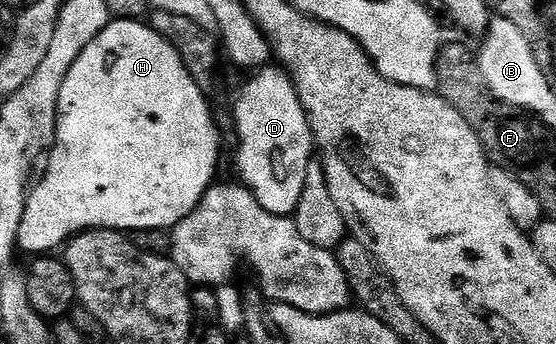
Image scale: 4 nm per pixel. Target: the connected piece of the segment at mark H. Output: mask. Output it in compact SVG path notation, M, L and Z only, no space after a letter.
M114 19L108 23L94 40L85 47L83 54L71 66L67 78L61 87L59 102L57 103L57 135L51 151L48 153L49 165L45 168L45 177L41 181L32 185L25 201L25 213L23 223L19 226L17 235L18 249L23 253L37 252L33 254L49 254L60 249L69 243L74 236L79 236L83 232L88 232L95 228L107 228L110 230L120 230L125 234L132 234L143 231L146 228L172 229L195 206L201 203L203 194L208 188L213 187L217 172L217 163L221 160L221 136L217 133L217 124L213 121L213 112L209 109L206 93L201 91L200 86L191 78L183 58L171 46L171 42L164 40L161 35L150 28L148 23L141 20L118 20Z

